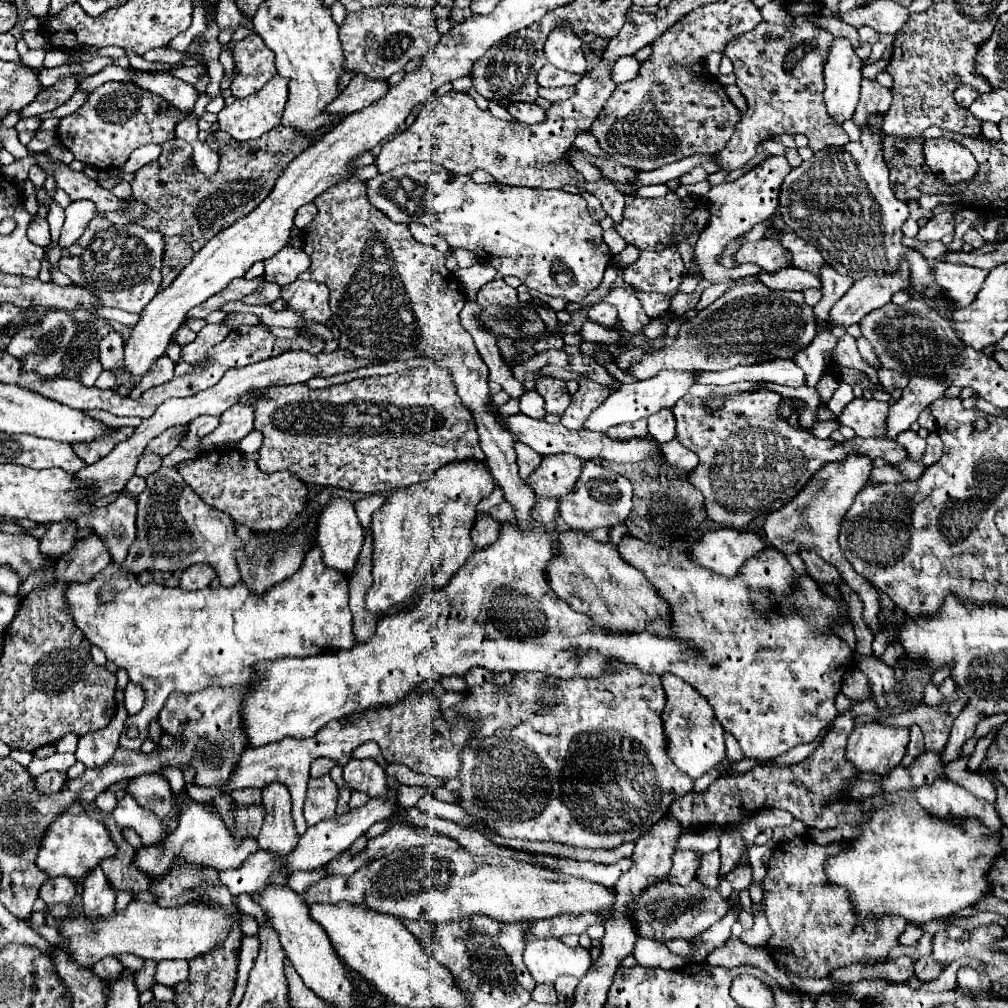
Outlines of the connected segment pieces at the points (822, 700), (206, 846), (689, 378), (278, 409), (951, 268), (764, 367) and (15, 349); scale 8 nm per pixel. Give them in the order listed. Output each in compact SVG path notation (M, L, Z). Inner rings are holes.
M535 496L533 520L537 520L537 532L529 532L517 522L503 524L499 538L489 548L475 550L465 568L461 568L445 588L427 592L415 610L383 616L377 622L375 634L353 650L337 650L313 658L289 656L273 662L259 662L255 668L261 674L261 680L259 684L249 686L253 692L249 692L243 702L249 746L263 746L285 736L315 736L331 720L351 722L357 714L365 714L385 704L397 704L397 700L403 700L421 682L441 682L445 676L465 676L475 666L485 668L491 674L513 670L543 672L557 678L599 678L615 672L611 666L613 662L635 666L645 674L661 676L671 672L705 696L725 732L737 738L745 758L761 762L769 762L793 746L815 742L821 732L831 728L825 724L831 724L839 714L835 696L839 694L843 674L841 638L827 632L813 632L809 630L809 624L797 616L797 608L793 608L793 600L789 600L789 584L795 574L779 550L767 548L757 552L757 556L741 566L741 572L735 578L723 578L691 560L679 546L659 548L633 536L623 536L617 544L617 552L627 564L639 568L659 596L669 602L673 636L655 636L651 632L605 632L605 628L597 628L585 614L575 612L559 600L545 580L545 568L553 558L553 540L549 540L545 532L557 530L557 514L559 498ZM747 588L771 590L765 614L759 614L759 610L753 608L755 602L749 598Z
M193 800L193 804L185 804L185 808L181 810L179 816L179 828L167 836L167 842L161 846L145 846L137 852L135 864L145 870L149 876L163 876L165 872L169 872L169 866L173 860L187 860L187 862L199 862L199 864L207 864L213 866L217 870L229 870L229 868L239 868L247 856L251 856L253 852L259 850L257 838L249 838L249 840L233 840L223 818L219 816L219 812L211 810L215 804L213 800L207 802L197 802Z
M661 370L657 376L651 376L647 380L639 380L633 384L623 384L619 390L611 392L609 398L589 414L589 418L583 424L583 430L591 432L607 432L611 426L625 424L625 422L635 422L641 418L647 418L663 408L673 408L673 404L687 394L687 390L697 382L697 372L689 370Z
M415 368L415 370L407 370L407 372L397 372L397 374L389 374L389 376L371 376L371 378L357 378L345 384L335 384L329 388L317 388L311 390L307 384L291 384L291 386L269 386L263 388L259 392L247 392L247 396L241 398L241 404L251 404L253 412L255 412L255 430L259 430L263 434L263 444L259 450L259 468L265 472L281 472L287 470L293 476L297 476L297 480L305 482L305 484L321 484L321 486L333 486L333 488L343 488L343 490L351 490L351 492L363 492L363 494L385 494L385 492L393 492L399 488L405 488L409 484L415 482L425 482L429 480L429 476L443 464L453 462L453 460L465 460L469 458L481 458L479 454L479 438L477 438L477 426L475 426L475 418L469 412L469 408L465 408L465 404L461 402L461 398L457 396L457 388L453 384L453 378L449 376L449 372L445 372L445 368Z
M933 262L935 284L943 288L943 296L951 300L957 308L965 308L971 304L985 282L987 270L965 266L965 264L949 264L949 262Z
M771 360L763 364L729 368L729 384L741 380L753 380L753 382L767 380L767 382L777 382L797 388L805 384L805 374L793 360Z
M47 308L43 320L37 320L35 324L19 330L11 338L7 352L13 354L23 364L25 372L35 372L43 380L59 378L63 372L63 364L65 364L65 358L67 358L67 352L71 348L71 340L75 338L75 334L77 334L77 322L69 316L69 312Z

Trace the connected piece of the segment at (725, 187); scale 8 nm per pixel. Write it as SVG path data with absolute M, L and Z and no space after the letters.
M769 156L763 164L753 168L751 172L747 172L739 180L723 182L723 184L713 186L709 190L707 200L711 204L709 206L711 220L709 220L709 226L701 232L701 236L697 240L697 246L695 246L697 266L699 266L701 274L705 276L705 280L711 280L711 282L719 284L719 282L725 282L727 278L737 280L742 277L755 275L761 271L759 266L752 263L746 263L730 269L723 268L723 266L717 264L717 258L725 250L725 244L729 244L737 236L749 232L757 222L769 218L771 214L775 214L775 210L779 206L779 190L781 190L781 184L783 184L783 180L785 180L785 176L789 172L791 172L791 166L789 166L785 156Z

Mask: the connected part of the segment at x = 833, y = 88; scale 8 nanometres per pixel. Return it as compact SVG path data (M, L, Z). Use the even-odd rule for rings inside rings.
M837 38L831 46L829 60L825 64L825 106L831 120L841 126L845 120L851 120L855 114L855 106L859 102L859 86L861 86L861 60L851 48L847 38Z

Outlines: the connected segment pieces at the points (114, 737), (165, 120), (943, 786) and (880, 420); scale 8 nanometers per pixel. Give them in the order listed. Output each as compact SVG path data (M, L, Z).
M119 704L117 712L107 728L101 728L93 734L85 734L83 738L79 738L79 746L75 752L77 760L83 762L87 768L105 766L111 760L113 752L117 750L125 718L127 718L127 710L123 708L123 704Z
M105 82L75 114L61 118L57 136L83 164L113 170L121 168L141 144L163 144L175 138L175 126L181 120L183 116L169 108L161 96L153 96L153 92L143 90L135 82Z
M939 776L929 786L915 788L915 798L923 808L927 808L929 812L941 818L947 814L953 814L957 818L977 818L979 816L989 830L1001 832L1001 820L993 804L979 800L971 792L967 792L963 786L947 780L945 776Z
M855 398L849 402L841 414L841 424L855 430L857 436L883 438L885 436L885 420L887 420L889 404L879 400Z

